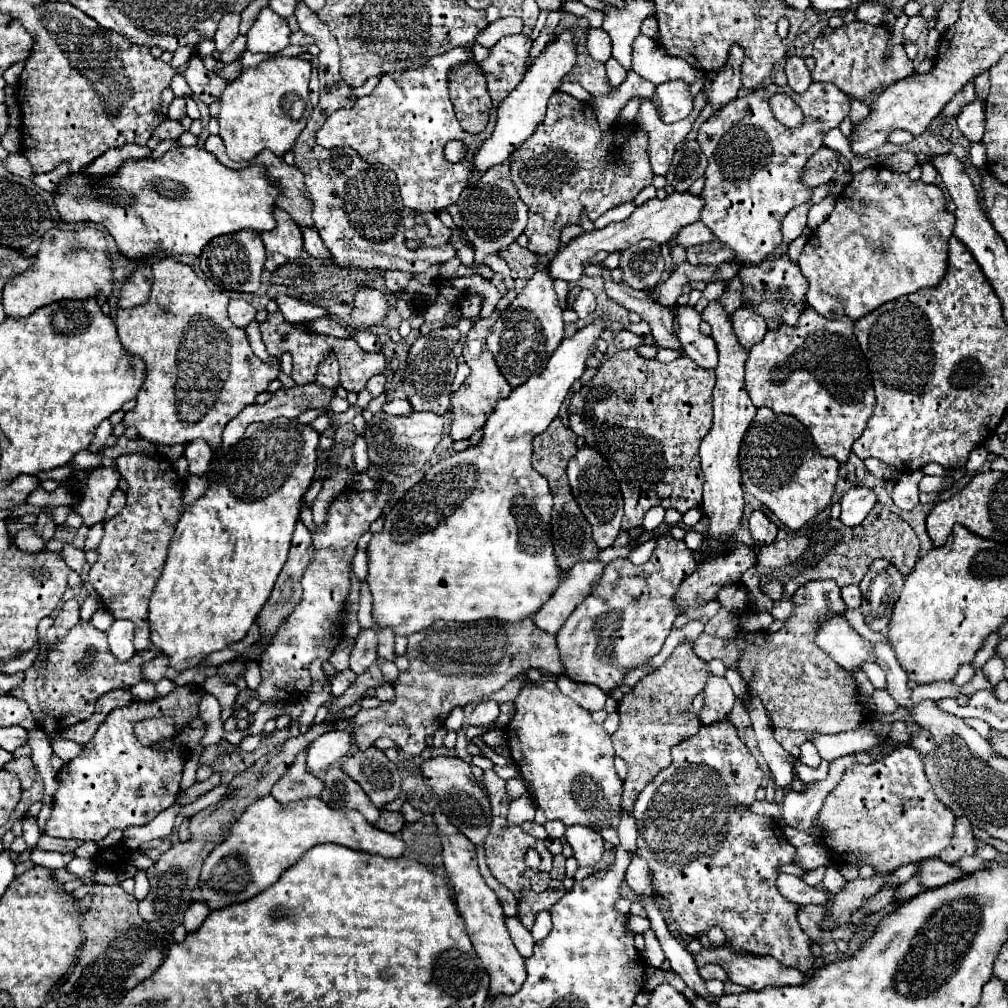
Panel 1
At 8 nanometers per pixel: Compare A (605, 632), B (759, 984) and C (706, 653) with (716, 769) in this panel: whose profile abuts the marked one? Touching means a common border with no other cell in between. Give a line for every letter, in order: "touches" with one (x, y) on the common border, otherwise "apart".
A: apart
B: touches (767, 955)
C: apart

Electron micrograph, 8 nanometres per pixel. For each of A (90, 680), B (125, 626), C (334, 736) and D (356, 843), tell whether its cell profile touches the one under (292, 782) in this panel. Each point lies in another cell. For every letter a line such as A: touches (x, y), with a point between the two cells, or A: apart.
A: apart
B: apart
C: touches (306, 764)
D: touches (291, 802)

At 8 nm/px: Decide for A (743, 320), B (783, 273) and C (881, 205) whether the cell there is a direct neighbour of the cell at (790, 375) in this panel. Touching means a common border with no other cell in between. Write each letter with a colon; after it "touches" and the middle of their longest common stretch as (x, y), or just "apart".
A: touches (760, 340)
B: touches (787, 323)
C: touches (828, 318)

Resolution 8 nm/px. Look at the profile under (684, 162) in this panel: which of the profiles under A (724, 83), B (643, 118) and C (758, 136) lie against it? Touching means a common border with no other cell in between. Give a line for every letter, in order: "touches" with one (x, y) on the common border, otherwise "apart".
A: apart
B: touches (671, 160)
C: touches (704, 155)

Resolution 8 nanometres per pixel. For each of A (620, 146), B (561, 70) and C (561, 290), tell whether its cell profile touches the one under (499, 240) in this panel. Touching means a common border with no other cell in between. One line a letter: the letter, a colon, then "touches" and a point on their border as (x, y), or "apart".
A: touches (518, 193)
B: touches (495, 165)
C: apart

